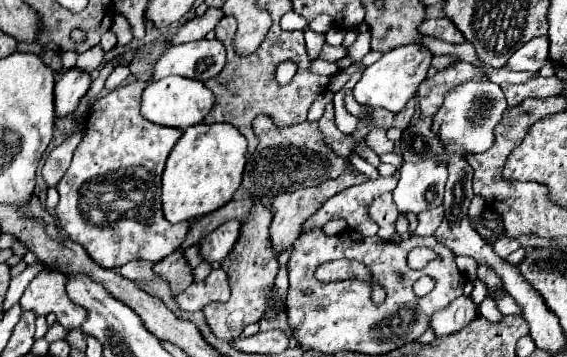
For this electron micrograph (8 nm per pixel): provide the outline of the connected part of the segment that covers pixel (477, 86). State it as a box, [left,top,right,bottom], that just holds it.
[431,81,507,159]

